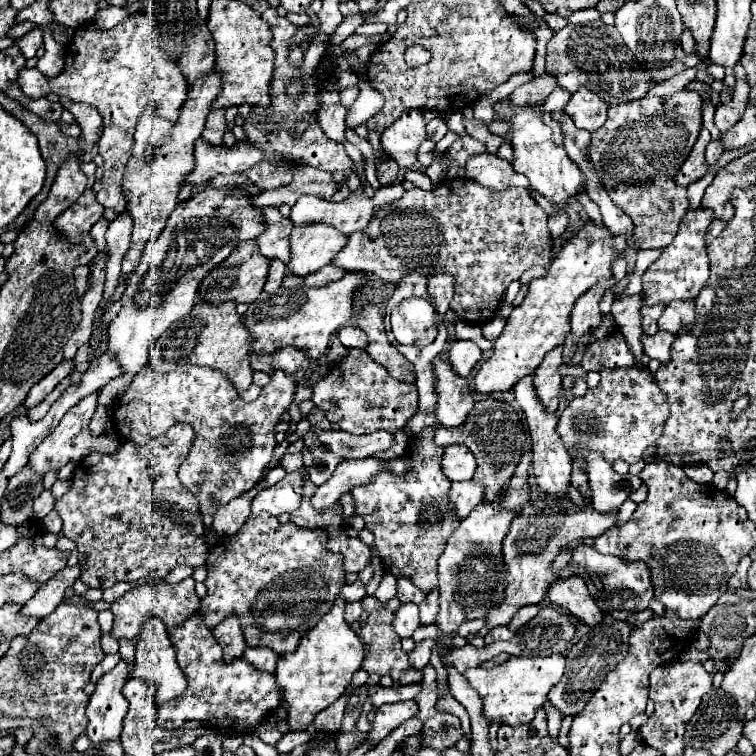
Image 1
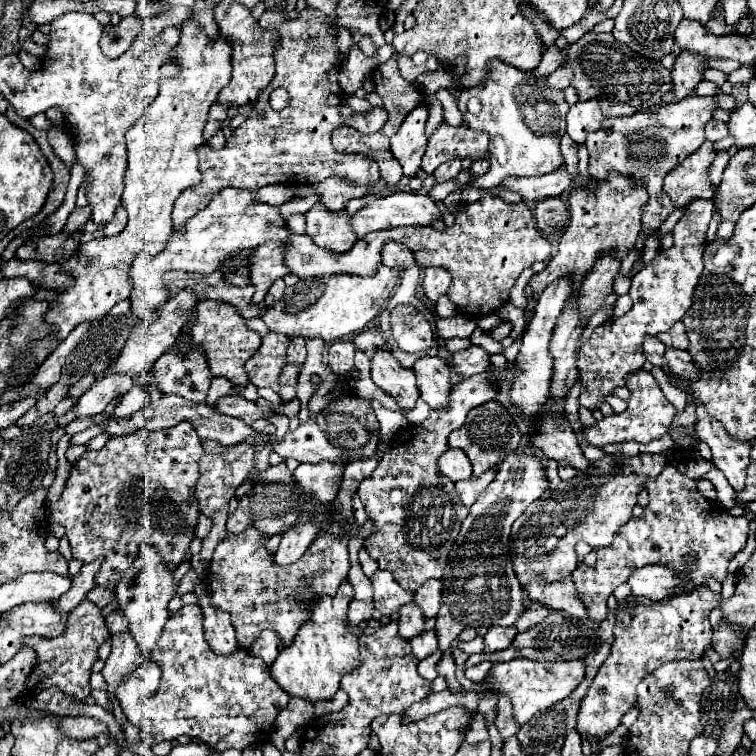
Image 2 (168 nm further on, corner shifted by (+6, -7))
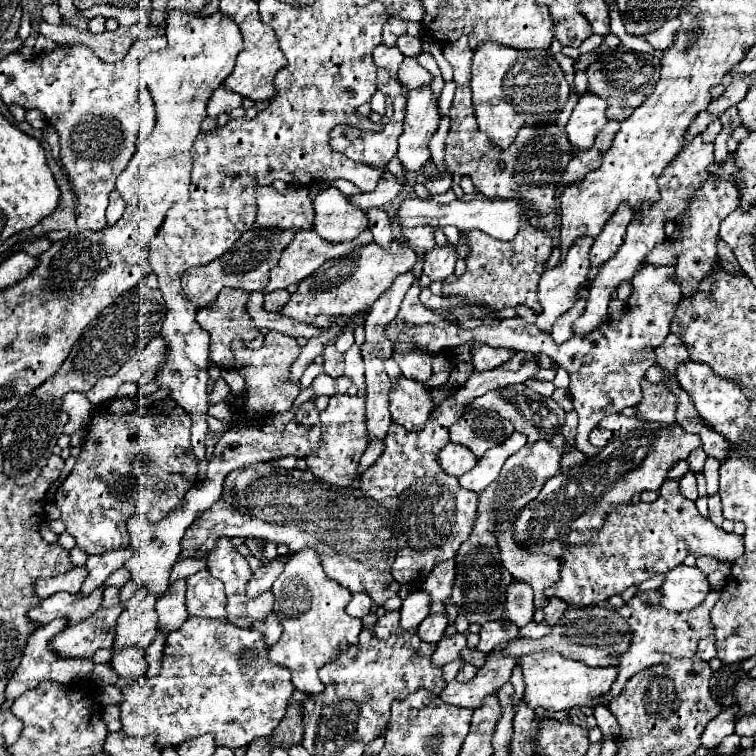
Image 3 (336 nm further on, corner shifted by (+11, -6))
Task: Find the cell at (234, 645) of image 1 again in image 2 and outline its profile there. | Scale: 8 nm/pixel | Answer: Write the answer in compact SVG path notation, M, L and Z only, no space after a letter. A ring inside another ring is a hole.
M198 582L194 590L200 598L200 606L204 612L204 634L210 644L210 648L216 654L234 654L238 650L238 642L234 638L234 626L230 622L230 614L222 612L218 608L210 608L210 602L206 600L206 582Z

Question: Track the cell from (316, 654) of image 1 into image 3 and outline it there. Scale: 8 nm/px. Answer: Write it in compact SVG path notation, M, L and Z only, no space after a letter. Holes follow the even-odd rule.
M313 549L293 553L285 563L283 573L275 579L271 591L275 595L273 611L279 613L283 635L275 645L271 645L269 659L291 671L291 679L297 691L307 695L321 693L325 687L317 671L333 655L337 655L337 645L341 641L357 643L359 633L363 629L361 619L345 613L345 607L351 599L351 591L327 577L321 559Z

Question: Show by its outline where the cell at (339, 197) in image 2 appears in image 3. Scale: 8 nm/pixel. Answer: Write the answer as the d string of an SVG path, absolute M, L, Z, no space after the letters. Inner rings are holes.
M385 171L385 175L381 177L381 183L377 185L375 191L371 193L361 193L361 195L355 195L351 197L353 205L361 207L363 211L369 211L371 207L383 207L385 203L393 201L397 195L401 195L405 191L405 185L399 183L395 179L395 175L391 175L389 171Z

